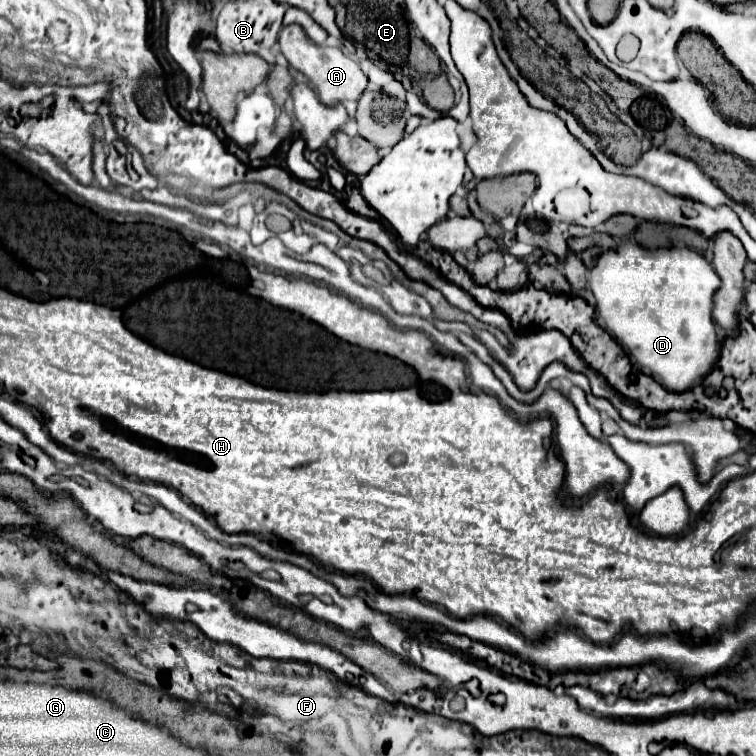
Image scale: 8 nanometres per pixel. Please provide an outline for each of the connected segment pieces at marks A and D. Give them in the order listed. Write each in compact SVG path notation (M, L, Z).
M299 25L283 27L279 35L279 51L285 55L285 59L289 61L293 69L301 71L313 83L321 103L329 107L333 107L335 103L343 103L343 101L357 101L367 87L367 77L363 75L363 71L351 57L343 55L335 47L315 45Z
M623 243L617 251L599 255L595 267L589 269L589 289L595 297L595 311L599 325L623 345L631 365L641 373L653 377L659 385L673 393L689 391L705 375L711 373L719 359L719 341L713 323L713 295L721 281L703 255L689 247L669 247L659 251L645 251L639 245Z

